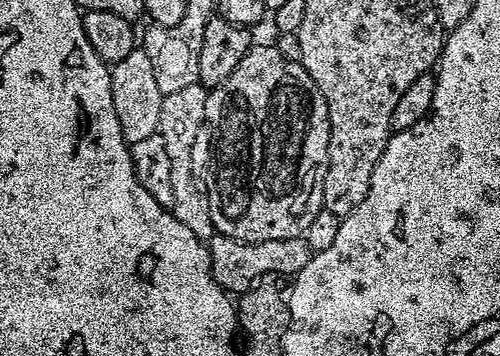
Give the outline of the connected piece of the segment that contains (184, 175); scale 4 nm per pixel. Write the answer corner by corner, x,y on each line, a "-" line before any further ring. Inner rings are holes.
197,83
184,86
174,94
163,97
161,102
161,122
158,132
165,138
165,151
169,153
171,173
173,174
173,211
177,219
185,222
193,234
204,242
216,235
211,217
210,206
207,204
207,192
199,192
199,184
195,181
195,143
199,140
199,131
205,128
205,102
208,89

